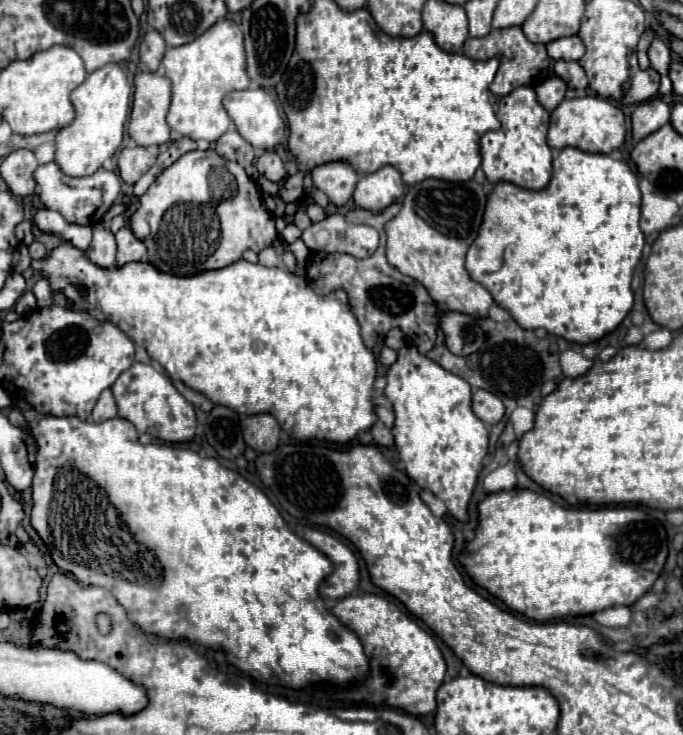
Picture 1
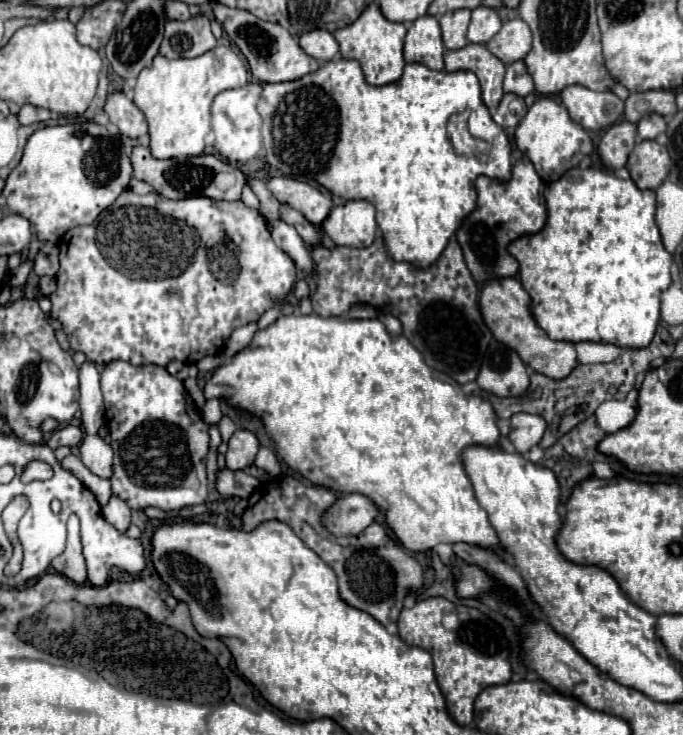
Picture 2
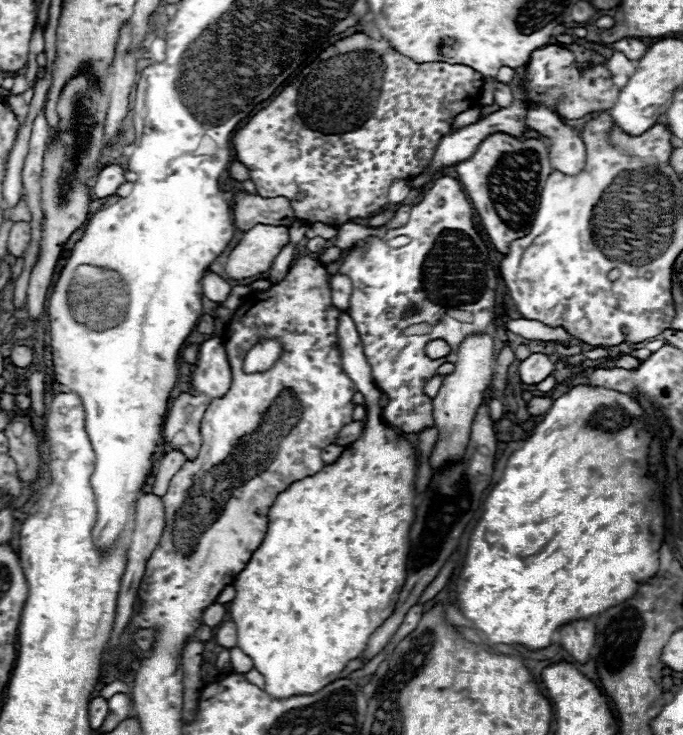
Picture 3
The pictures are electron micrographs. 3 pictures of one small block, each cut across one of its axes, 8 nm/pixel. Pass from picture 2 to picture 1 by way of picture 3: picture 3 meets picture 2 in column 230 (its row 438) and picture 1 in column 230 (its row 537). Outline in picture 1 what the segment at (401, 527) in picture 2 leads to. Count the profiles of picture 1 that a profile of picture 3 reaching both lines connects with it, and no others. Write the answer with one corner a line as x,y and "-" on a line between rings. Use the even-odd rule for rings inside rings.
62,244
58,246
48,260
34,260
32,262
34,270
44,272
50,282
52,282
52,290
60,290
62,294
66,294
66,298
70,298
74,302
76,310
84,310
90,316
94,316
96,320
104,320
108,318
114,326
118,326
122,332
126,332
126,336
130,336
130,340
134,340
136,344
144,346
146,352
150,354
150,358
154,358
156,362
160,362
170,376
180,378
188,388
202,392
206,398
210,398
214,404
226,406
238,414
260,414
260,412
270,412
280,428
294,440
326,440
332,444
348,444
352,442
360,432
368,432
374,426
376,420
376,410
374,410
374,380
376,380
376,356
364,346
362,336
360,336
360,328
358,328
358,320
354,318
346,292
342,290
334,290
326,296
318,296
308,284
304,276
296,276
292,272
286,272
284,268
266,268
262,264
250,264
246,260
238,260
222,270
214,270
214,272
202,272
198,276
188,276
188,278
176,278
172,274
162,274
158,272
152,264
148,262
132,262
118,268
100,268
96,264
92,264
82,250
70,246
70,244

